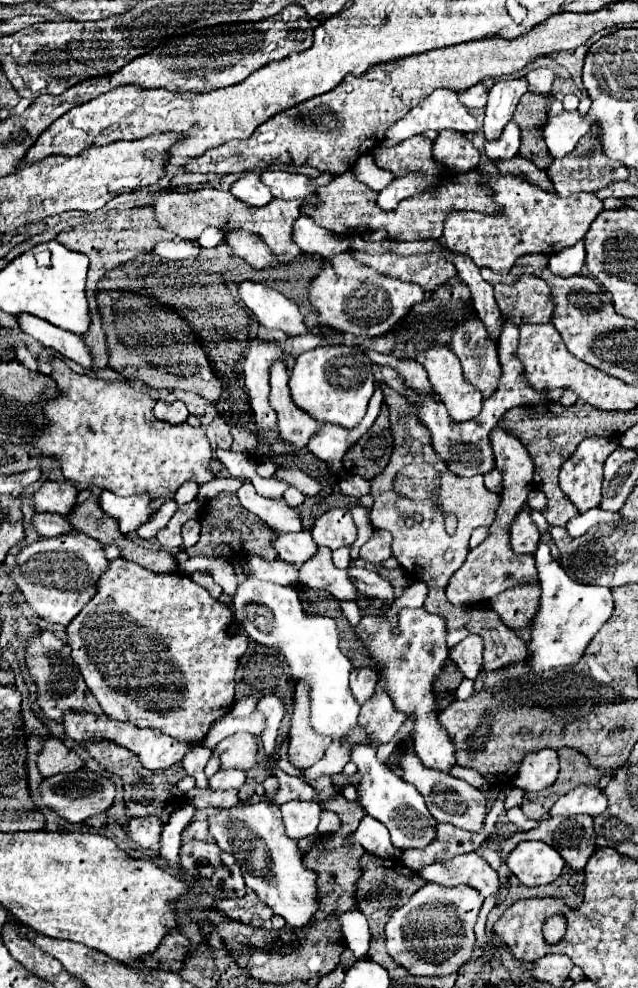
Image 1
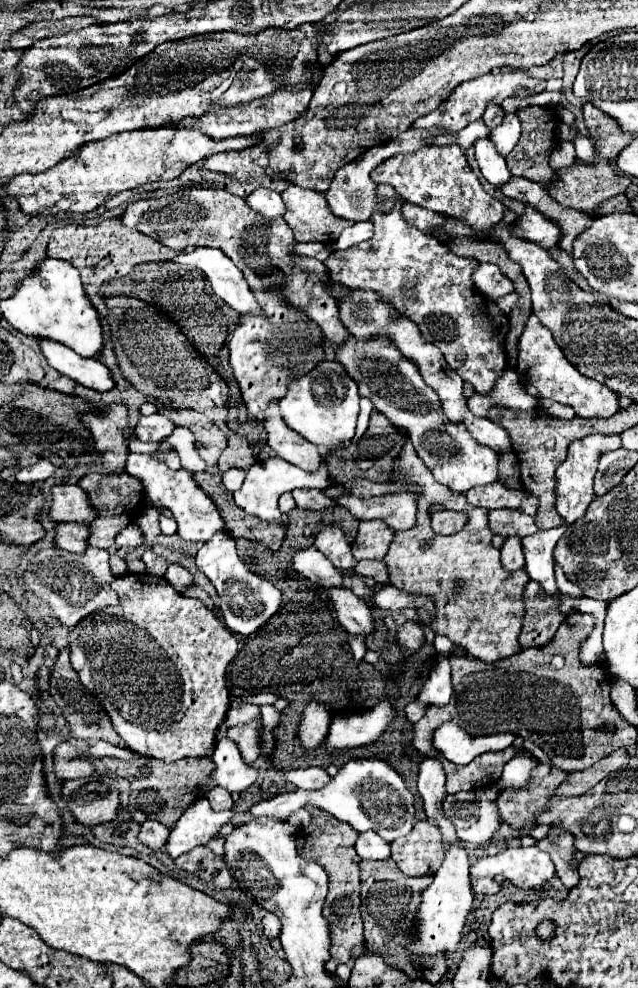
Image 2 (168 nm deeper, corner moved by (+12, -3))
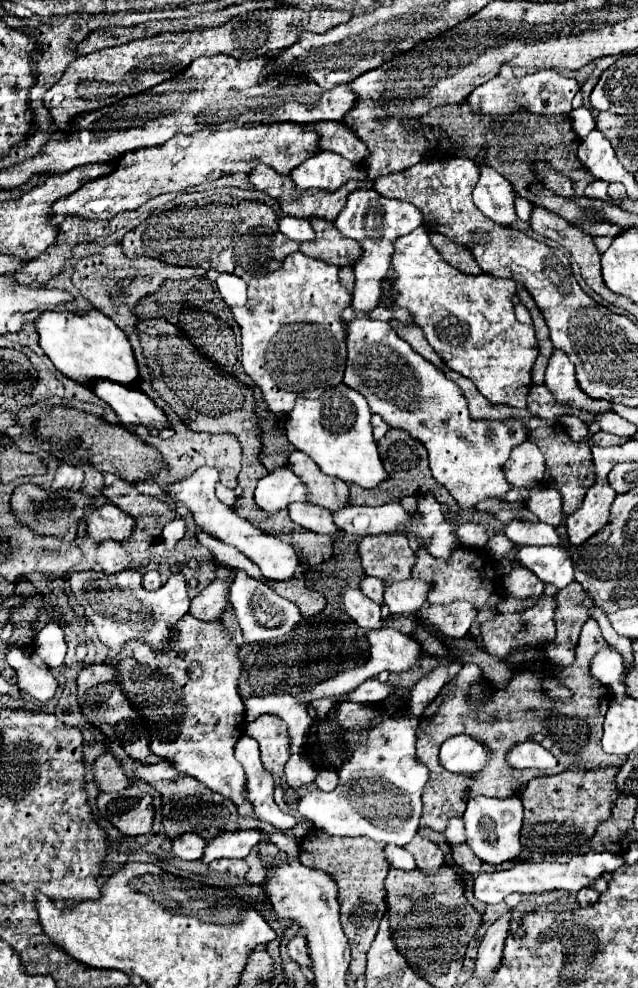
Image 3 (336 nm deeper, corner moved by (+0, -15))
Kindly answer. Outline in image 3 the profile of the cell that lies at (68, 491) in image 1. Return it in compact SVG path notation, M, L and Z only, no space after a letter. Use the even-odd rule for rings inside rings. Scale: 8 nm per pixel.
M107 502L91 512L85 528L87 528L87 536L95 542L125 540L127 534L131 534L133 520L131 520L131 516L127 516L125 512L115 508L115 504Z

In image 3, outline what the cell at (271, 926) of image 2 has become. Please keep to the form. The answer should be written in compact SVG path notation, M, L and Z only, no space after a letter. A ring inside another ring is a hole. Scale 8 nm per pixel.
M301 932L287 942L287 954L289 954L299 966L309 966L309 964L311 964L309 954L307 954L307 942L305 942L305 936L303 936Z

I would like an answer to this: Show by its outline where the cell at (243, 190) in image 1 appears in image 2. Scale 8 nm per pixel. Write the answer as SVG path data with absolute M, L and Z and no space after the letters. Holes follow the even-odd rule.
M257 188L251 196L247 196L247 204L253 212L263 214L265 218L281 218L285 214L285 204L279 192Z

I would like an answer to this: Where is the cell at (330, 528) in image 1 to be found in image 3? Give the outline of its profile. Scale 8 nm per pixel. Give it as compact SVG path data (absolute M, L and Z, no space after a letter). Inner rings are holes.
M361 576L361 584L359 588L363 590L363 594L367 594L373 602L383 604L383 580L375 578L375 576Z

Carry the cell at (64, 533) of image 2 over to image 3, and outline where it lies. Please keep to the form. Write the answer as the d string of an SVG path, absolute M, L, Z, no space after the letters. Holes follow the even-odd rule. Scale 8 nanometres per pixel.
M105 540L97 546L97 562L105 574L113 574L113 572L137 566L131 554L123 550L121 542L115 542L115 540Z

